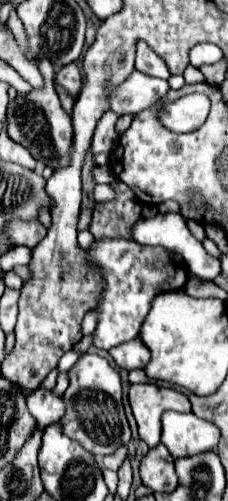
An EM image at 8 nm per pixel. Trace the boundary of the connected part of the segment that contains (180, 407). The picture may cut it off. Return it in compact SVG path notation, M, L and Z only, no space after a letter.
M131 384L129 404L139 426L139 436L149 448L159 444L161 414L165 410L189 412L191 404L185 394L173 388L157 388L155 384Z

